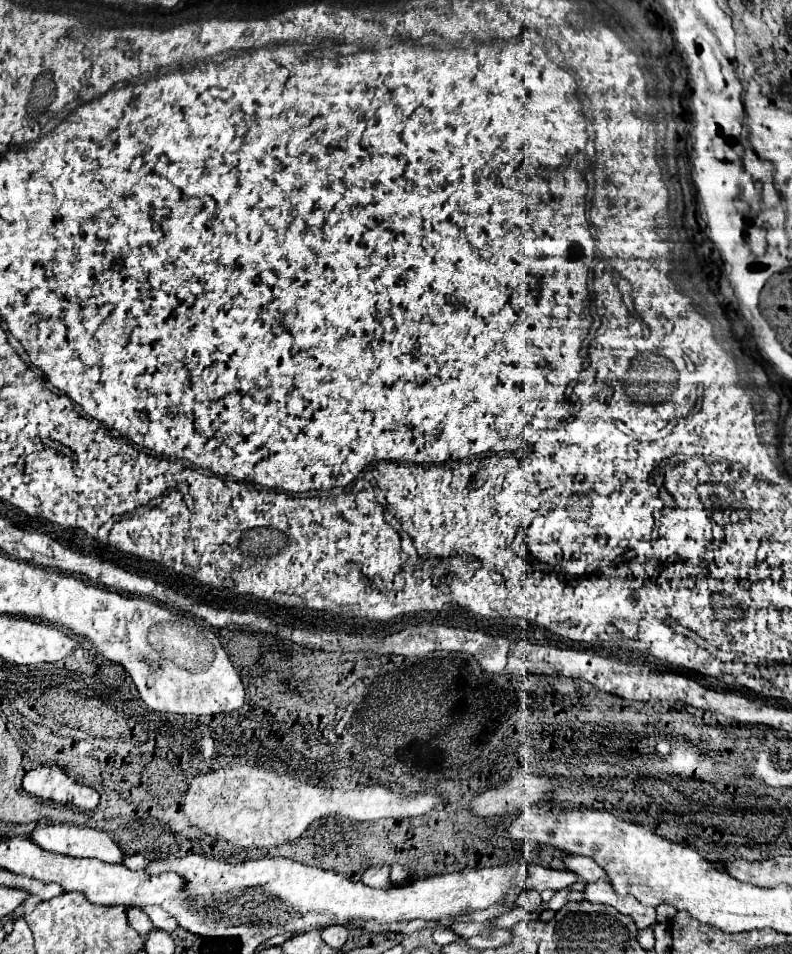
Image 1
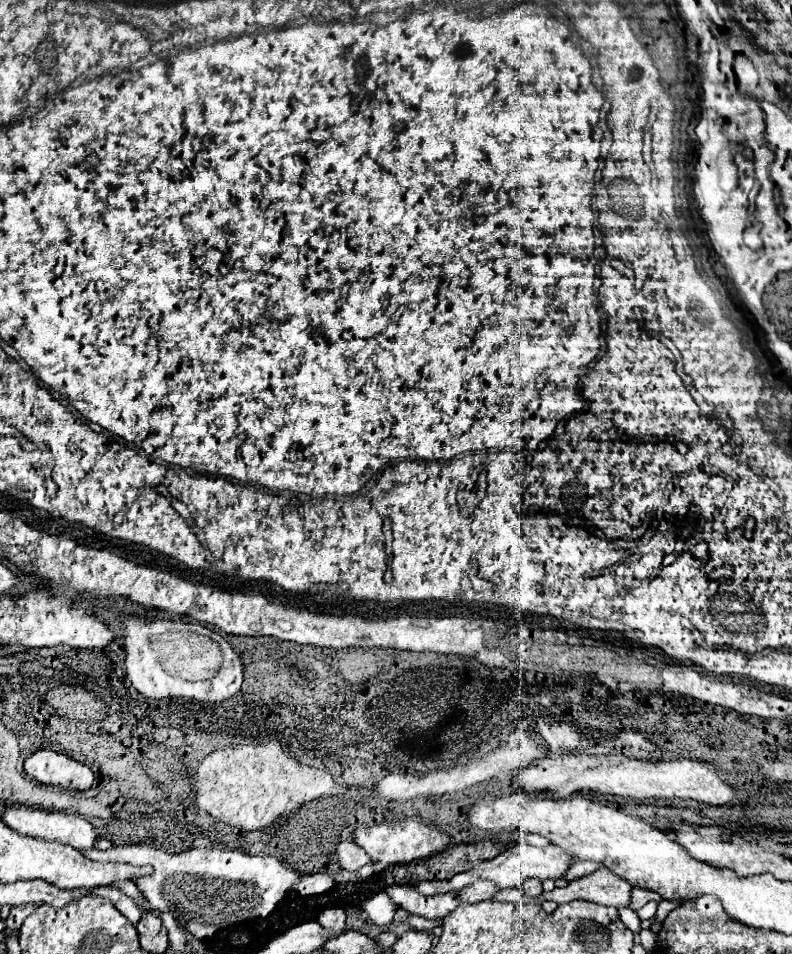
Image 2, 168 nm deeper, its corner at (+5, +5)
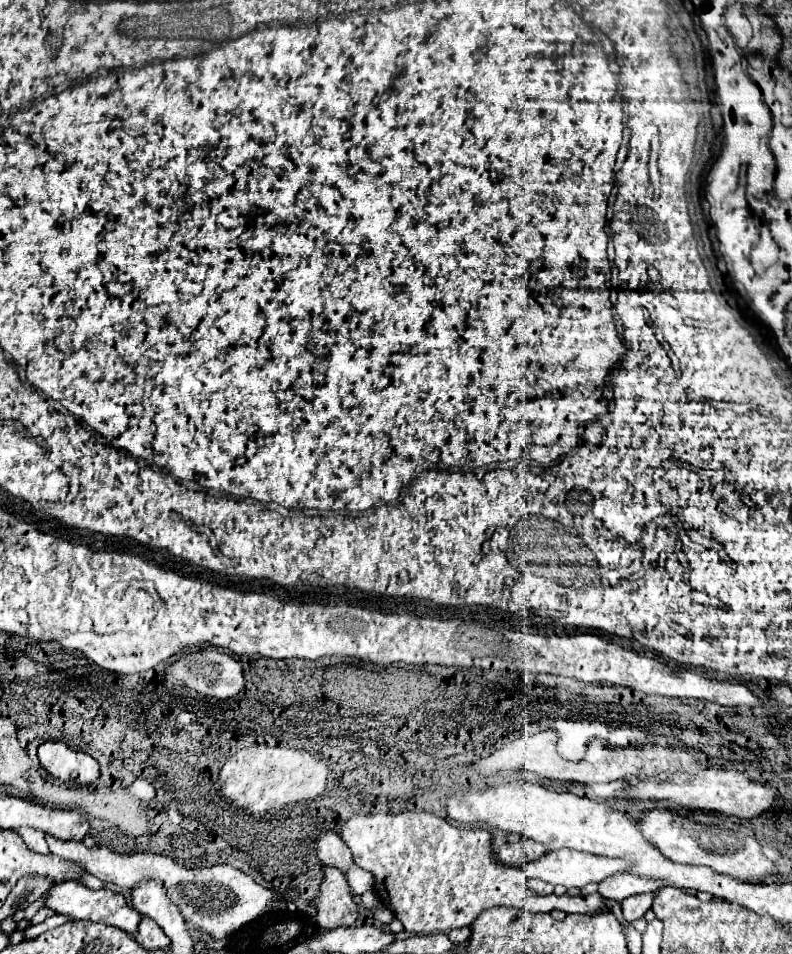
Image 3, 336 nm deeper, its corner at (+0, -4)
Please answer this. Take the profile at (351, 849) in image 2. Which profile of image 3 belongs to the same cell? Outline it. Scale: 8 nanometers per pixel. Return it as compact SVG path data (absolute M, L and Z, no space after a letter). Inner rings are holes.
M334 831L320 833L320 837L316 841L316 851L318 851L324 865L340 869L342 873L346 873L354 865L354 859L352 859L348 845Z

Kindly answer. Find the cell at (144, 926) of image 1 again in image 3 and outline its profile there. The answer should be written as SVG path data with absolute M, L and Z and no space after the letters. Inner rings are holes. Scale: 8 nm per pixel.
M64 881L64 883L58 883L58 885L52 885L44 895L44 907L48 907L50 911L54 913L60 913L60 915L66 915L70 919L88 919L88 921L98 921L98 923L106 923L106 925L114 925L114 927L120 927L124 929L126 933L134 935L138 931L138 923L140 923L140 913L134 911L126 897L122 893L116 893L116 891L110 891L110 889L100 889L100 891L94 891L94 889L88 889L86 885L82 883L76 883L76 881Z

